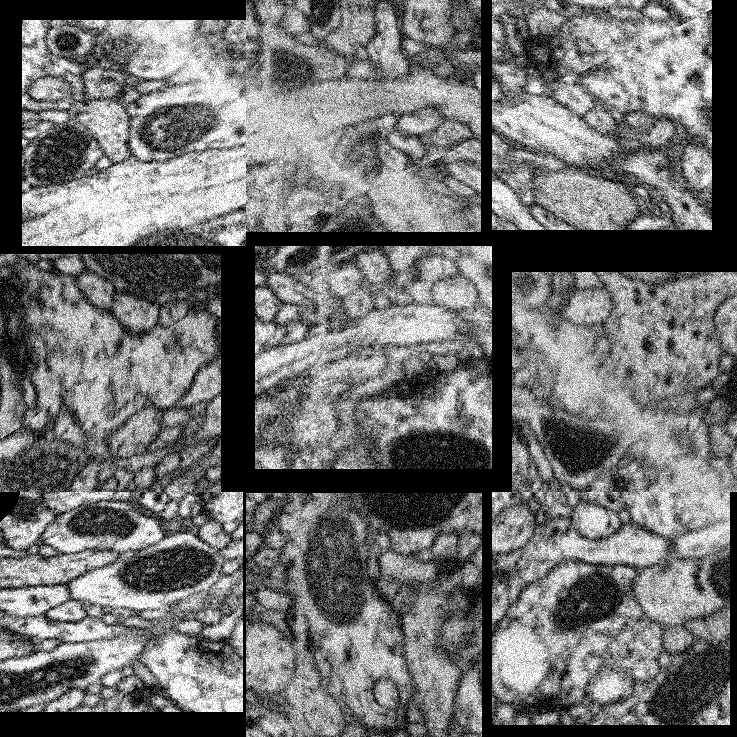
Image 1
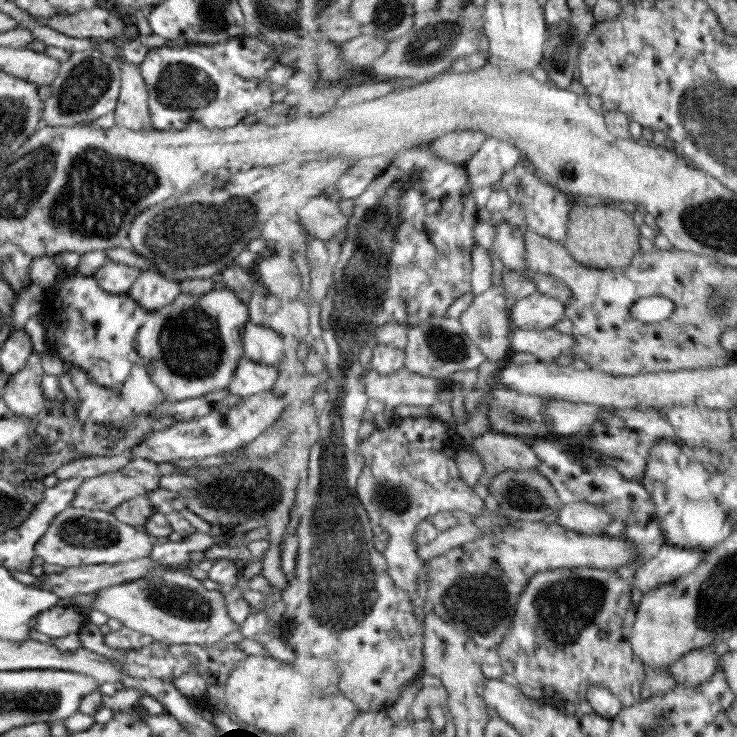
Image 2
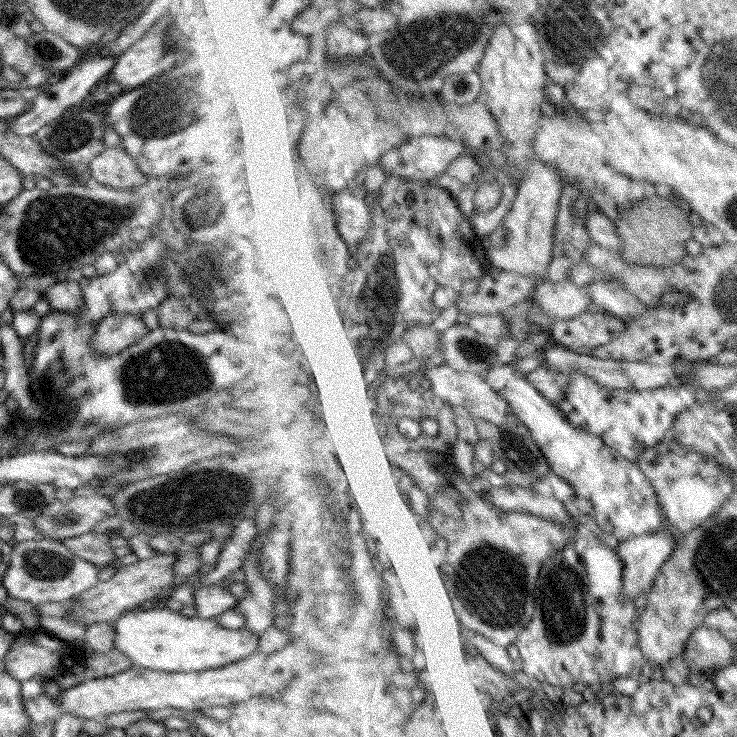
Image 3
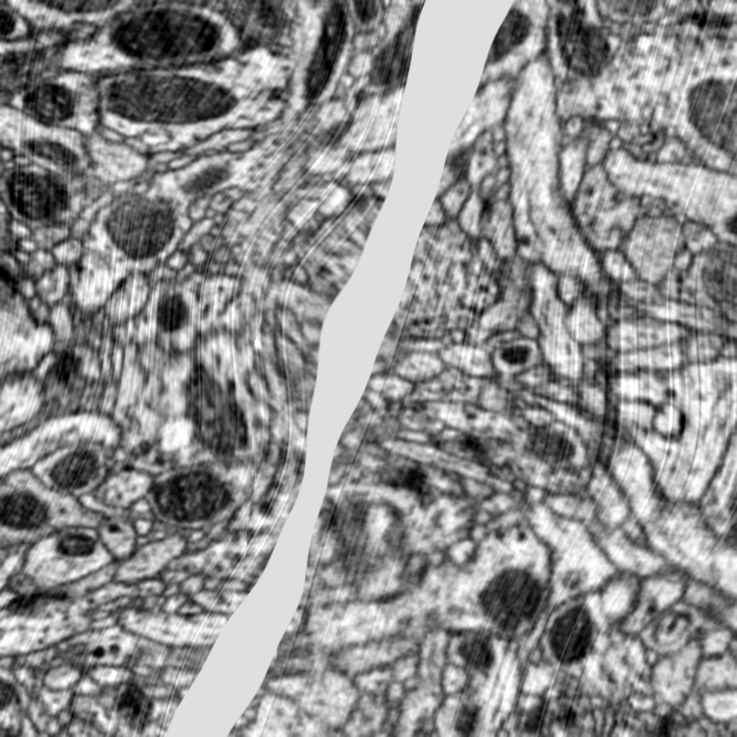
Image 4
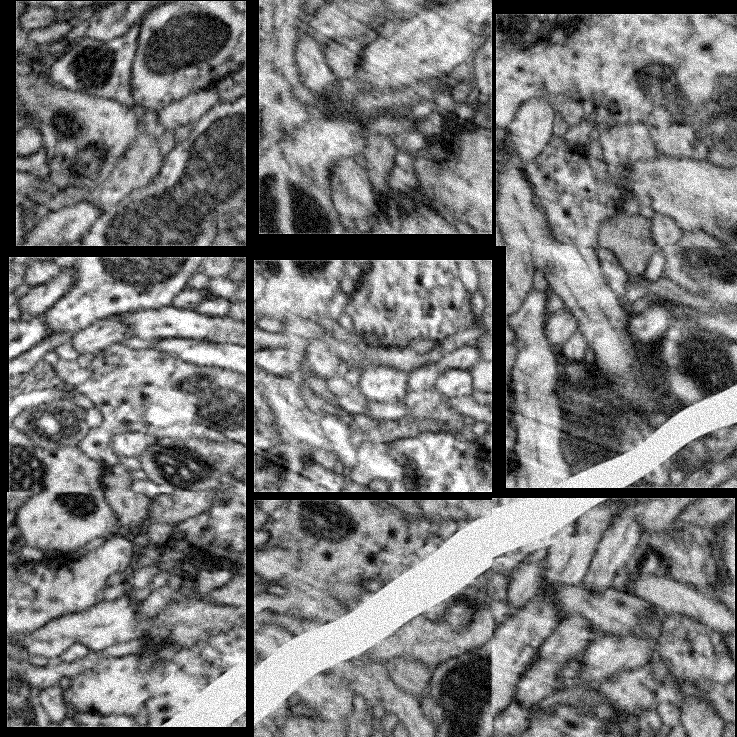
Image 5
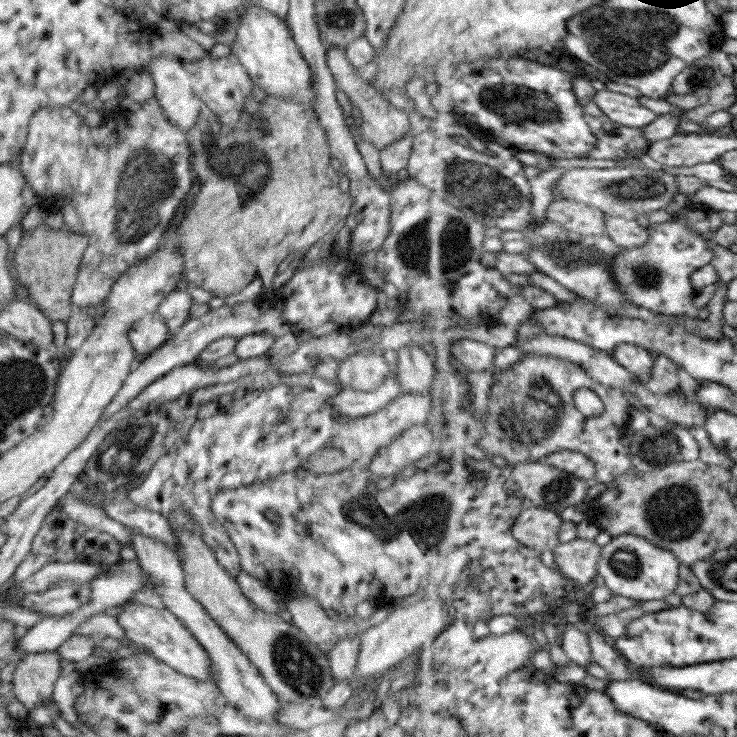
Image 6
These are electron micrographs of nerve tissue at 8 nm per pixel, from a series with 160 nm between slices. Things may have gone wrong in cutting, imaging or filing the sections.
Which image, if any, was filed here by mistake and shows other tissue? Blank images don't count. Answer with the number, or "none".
none

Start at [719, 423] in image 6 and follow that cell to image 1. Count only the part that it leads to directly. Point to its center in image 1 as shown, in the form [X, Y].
[7, 422]

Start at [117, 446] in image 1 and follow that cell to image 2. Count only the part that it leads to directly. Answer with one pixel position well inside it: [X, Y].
[101, 408]

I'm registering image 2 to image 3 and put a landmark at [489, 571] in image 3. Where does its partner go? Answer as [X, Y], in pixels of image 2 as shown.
[472, 589]

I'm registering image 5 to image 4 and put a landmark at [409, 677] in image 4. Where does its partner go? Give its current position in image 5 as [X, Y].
[402, 704]

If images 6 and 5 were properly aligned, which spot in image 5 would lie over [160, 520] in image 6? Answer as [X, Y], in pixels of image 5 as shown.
[587, 557]

